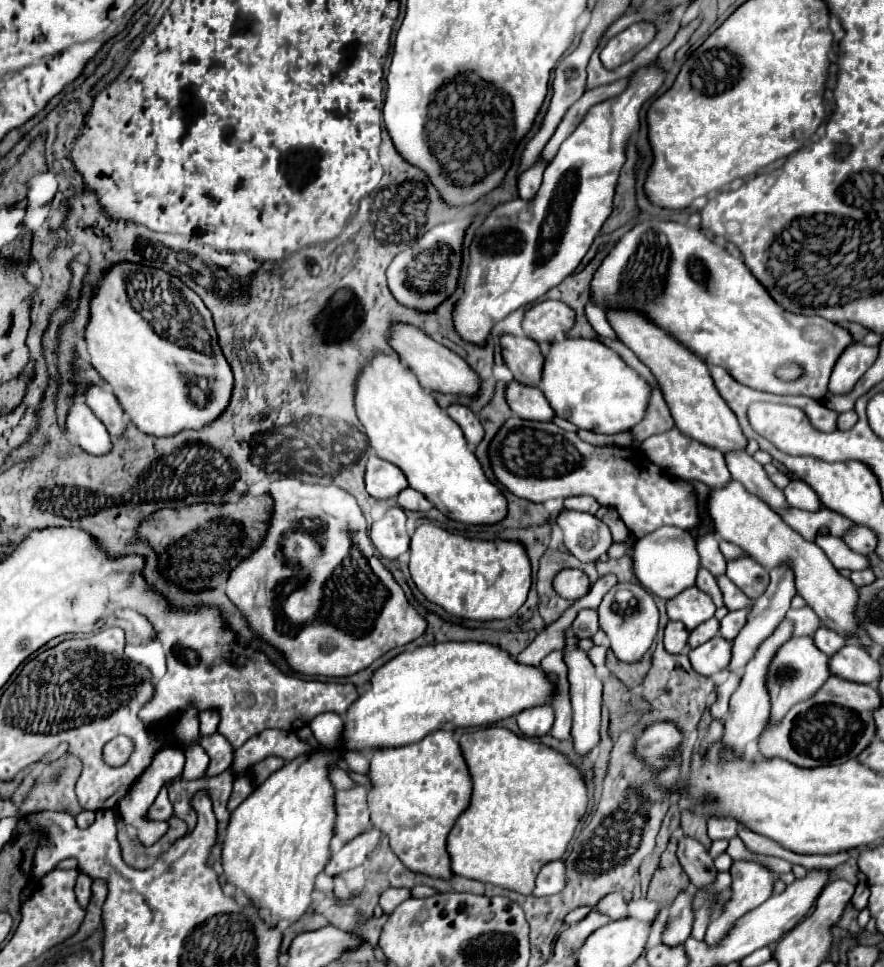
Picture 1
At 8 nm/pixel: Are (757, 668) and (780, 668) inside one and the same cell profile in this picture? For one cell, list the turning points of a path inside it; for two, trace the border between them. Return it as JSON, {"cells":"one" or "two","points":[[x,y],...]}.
{"cells":"two","points":[[769,718],[771,713],[771,695],[766,685],[768,665],[771,665],[772,659],[775,658],[781,646],[793,637]]}

